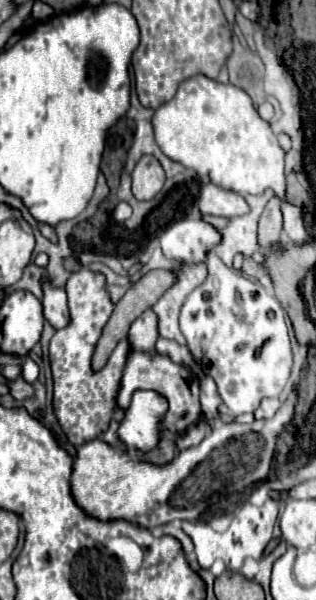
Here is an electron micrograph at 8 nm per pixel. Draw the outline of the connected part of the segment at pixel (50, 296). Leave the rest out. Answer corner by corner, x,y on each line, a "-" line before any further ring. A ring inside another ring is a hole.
43,279
41,281
41,289
43,289
43,309
45,309
45,319
55,327
61,329
69,323
69,311
65,305
65,289
63,287
55,287
51,283
51,279

